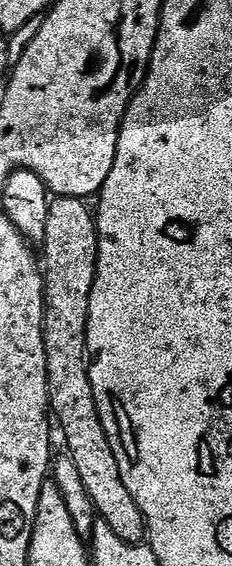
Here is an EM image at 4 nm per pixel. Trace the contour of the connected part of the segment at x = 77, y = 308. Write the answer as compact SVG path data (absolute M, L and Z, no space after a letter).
M61 196L50 203L50 218L46 218L46 238L42 245L42 271L44 274L44 345L46 346L46 370L48 371L48 402L51 415L58 425L58 432L64 435L66 455L73 460L79 477L94 502L99 519L110 526L110 530L122 542L142 544L146 540L144 515L142 510L130 498L126 482L118 470L118 458L110 450L110 442L104 433L102 418L98 414L96 399L90 386L88 373L88 311L90 310L90 290L94 290L94 278L98 266L98 238L96 217L93 209L87 208L83 199L75 196Z

